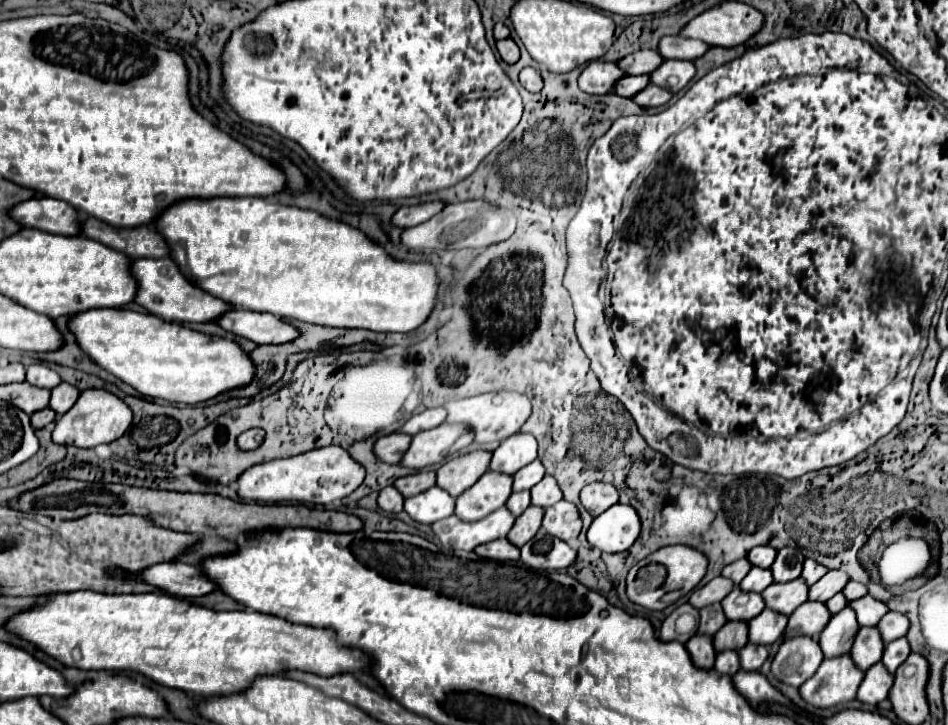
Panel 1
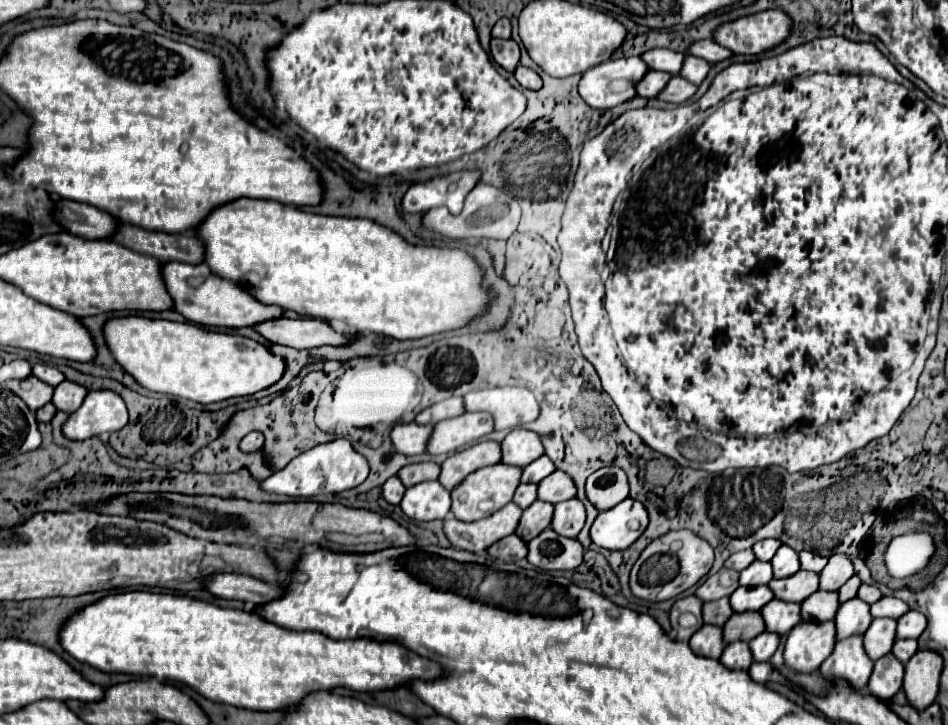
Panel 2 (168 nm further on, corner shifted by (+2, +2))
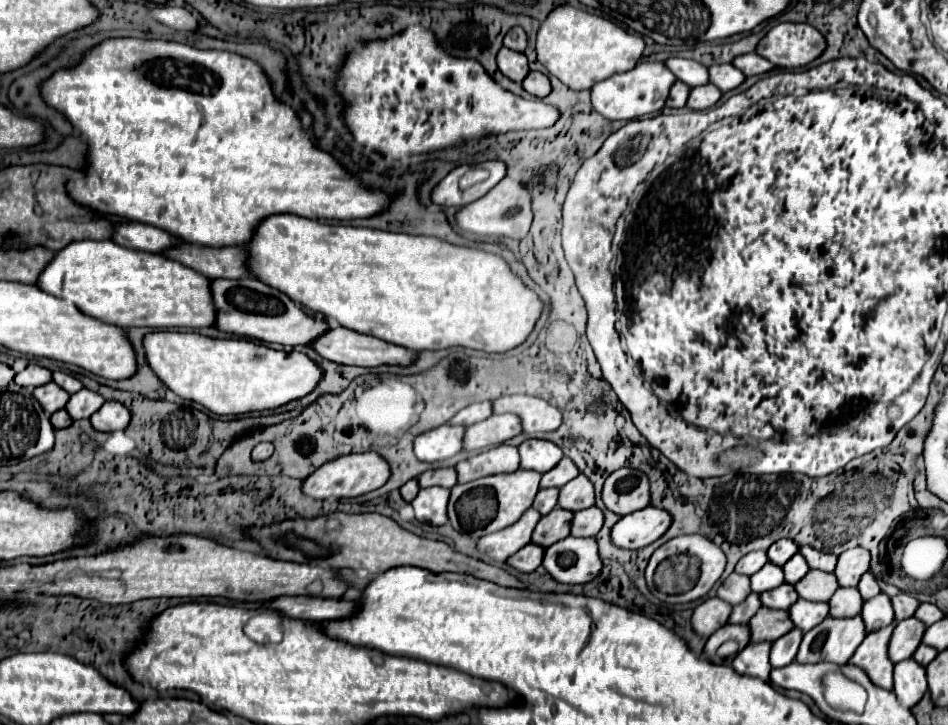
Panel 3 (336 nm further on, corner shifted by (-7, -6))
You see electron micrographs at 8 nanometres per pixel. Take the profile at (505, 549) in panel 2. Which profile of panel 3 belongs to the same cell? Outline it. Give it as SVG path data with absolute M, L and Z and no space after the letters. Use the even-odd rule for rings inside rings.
M526 544L526 548L518 550L514 556L508 558L508 564L518 572L534 572L544 558L544 548L538 544Z

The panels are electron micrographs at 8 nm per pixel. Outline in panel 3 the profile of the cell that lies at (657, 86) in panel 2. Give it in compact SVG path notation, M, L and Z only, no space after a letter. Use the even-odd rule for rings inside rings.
M676 82L672 86L672 90L670 90L666 106L670 106L670 108L684 108L686 100L688 100L688 94L690 94L690 86L686 86L684 82Z

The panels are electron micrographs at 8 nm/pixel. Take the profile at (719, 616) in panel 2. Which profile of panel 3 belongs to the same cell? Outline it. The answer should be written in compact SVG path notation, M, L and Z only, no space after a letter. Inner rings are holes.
M752 592L744 602L740 602L738 606L734 606L734 612L730 616L730 624L748 624L750 618L758 612L758 608L762 608L760 594Z

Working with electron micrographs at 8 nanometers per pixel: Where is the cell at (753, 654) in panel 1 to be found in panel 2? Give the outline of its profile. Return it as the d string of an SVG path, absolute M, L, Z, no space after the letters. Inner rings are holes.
M763 632L749 642L755 662L767 662L773 656L773 652L777 650L777 646L779 646L779 636L771 632Z

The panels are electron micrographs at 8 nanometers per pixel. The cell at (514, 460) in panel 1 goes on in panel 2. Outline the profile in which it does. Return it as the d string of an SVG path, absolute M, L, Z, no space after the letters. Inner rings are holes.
M515 428L501 442L501 452L503 452L501 462L523 468L533 460L537 460L539 456L543 456L545 450L543 450L541 438L535 432L525 428Z

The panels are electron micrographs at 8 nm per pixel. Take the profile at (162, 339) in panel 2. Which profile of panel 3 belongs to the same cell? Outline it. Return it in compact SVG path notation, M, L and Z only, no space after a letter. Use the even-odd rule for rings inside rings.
M154 332L144 338L148 364L178 396L194 400L218 416L240 416L280 408L308 396L324 370L304 352L278 352L240 338L208 338L196 332Z

